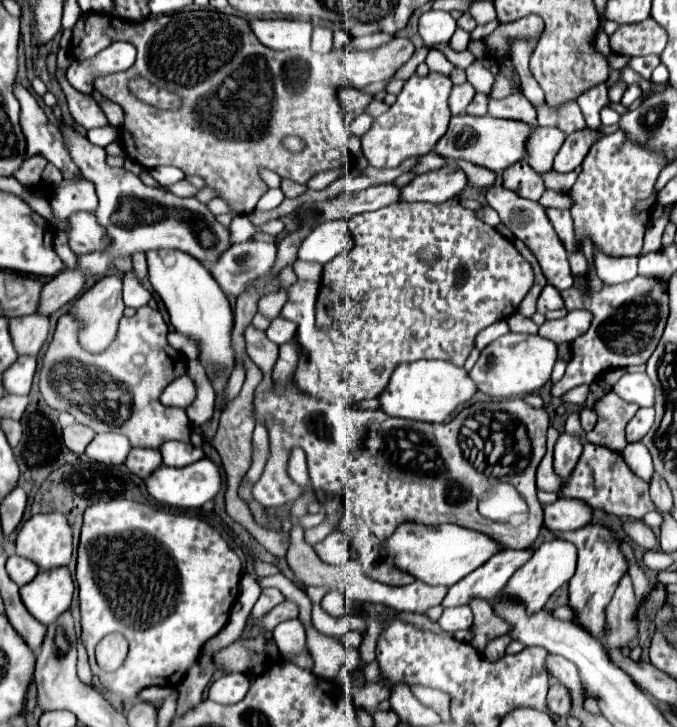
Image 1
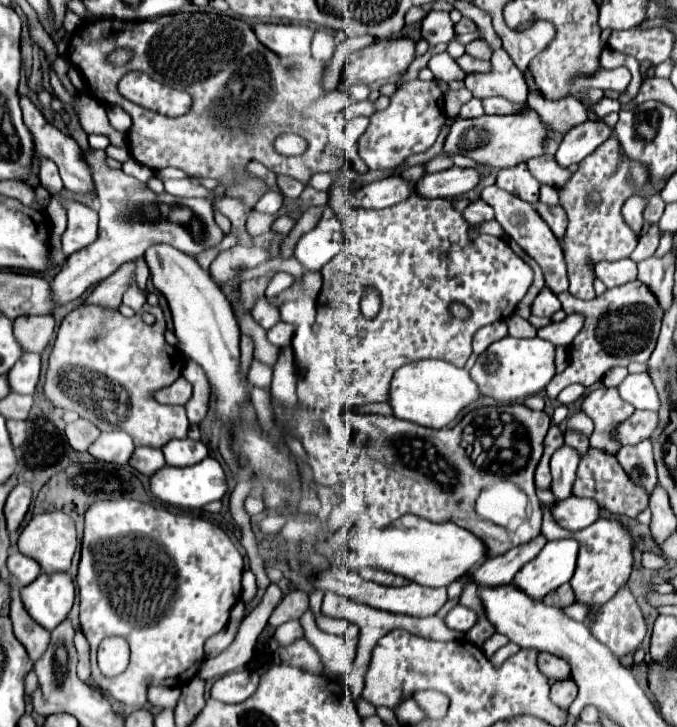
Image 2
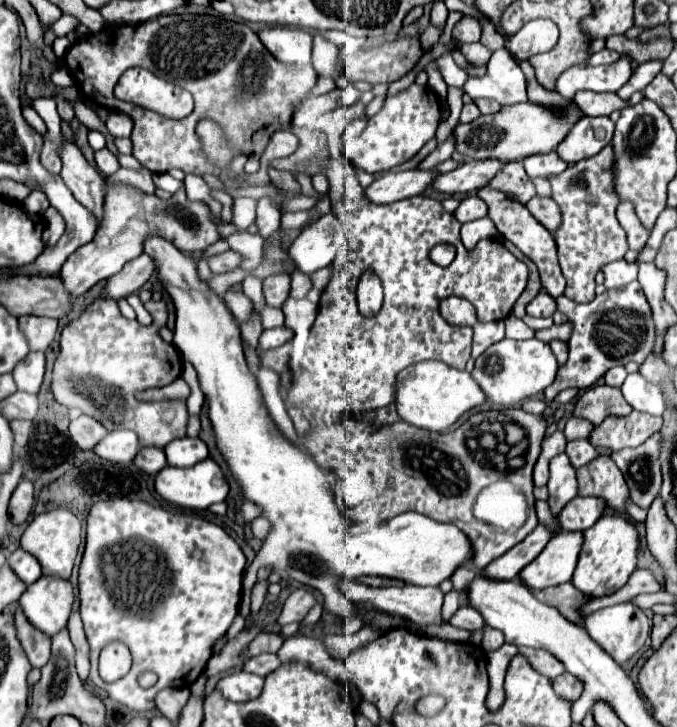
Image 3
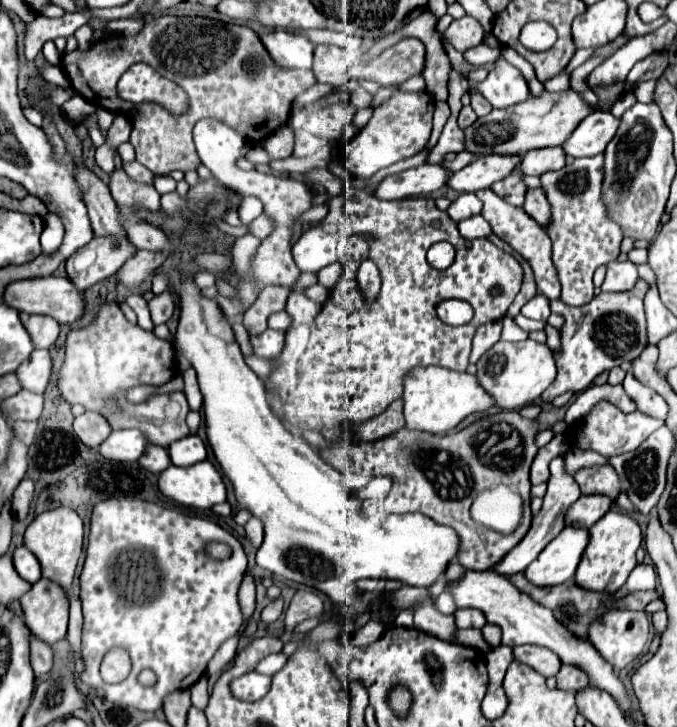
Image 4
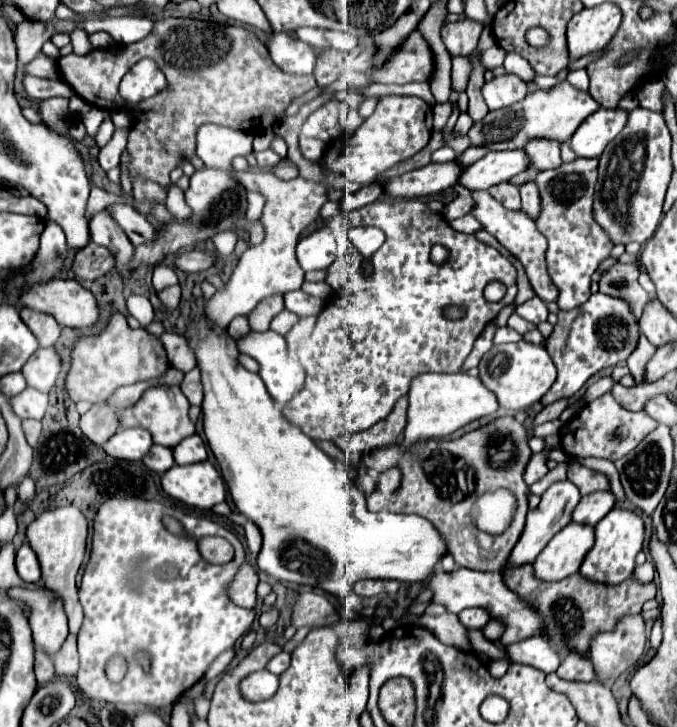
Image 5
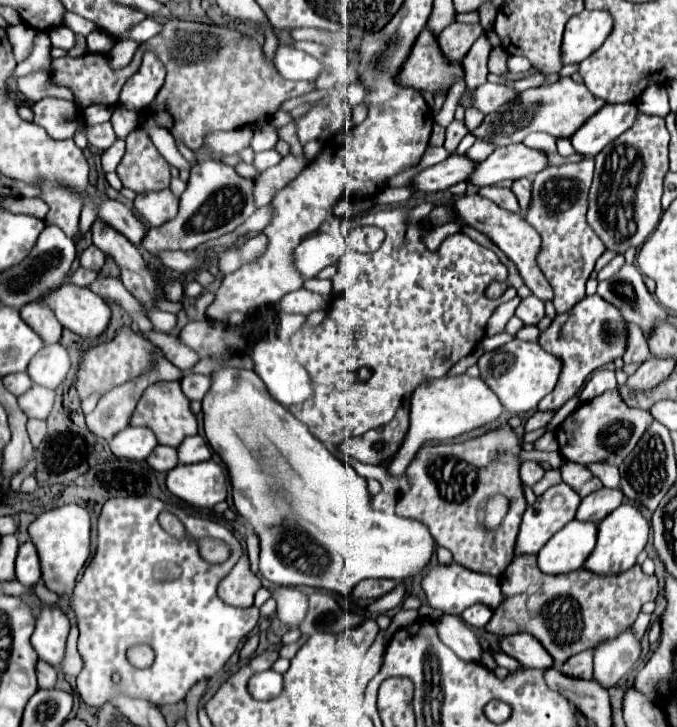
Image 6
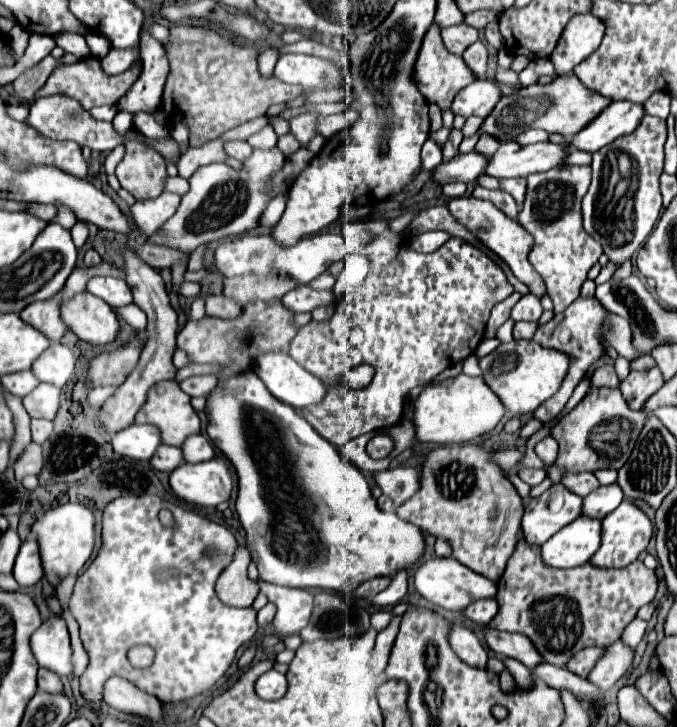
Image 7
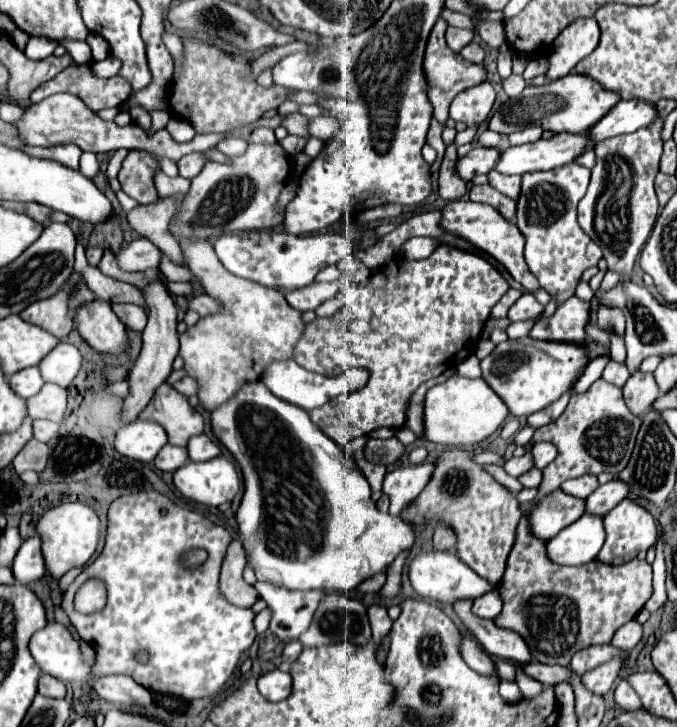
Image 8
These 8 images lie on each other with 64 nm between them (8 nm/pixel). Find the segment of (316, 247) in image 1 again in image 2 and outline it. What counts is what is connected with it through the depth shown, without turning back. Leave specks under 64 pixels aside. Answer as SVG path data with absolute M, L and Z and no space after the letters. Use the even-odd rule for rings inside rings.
M336 216L322 218L314 230L306 232L294 248L294 258L306 270L320 270L344 248L344 226Z

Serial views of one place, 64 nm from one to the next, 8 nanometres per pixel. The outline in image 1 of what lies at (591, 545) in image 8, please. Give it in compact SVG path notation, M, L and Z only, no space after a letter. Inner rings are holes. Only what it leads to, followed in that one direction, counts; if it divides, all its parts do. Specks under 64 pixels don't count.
M564 540L544 542L532 554L532 558L514 572L514 576L508 580L508 584L504 588L504 594L524 602L528 612L538 612L560 586L568 584L574 570L576 570L576 546L572 542L564 542Z

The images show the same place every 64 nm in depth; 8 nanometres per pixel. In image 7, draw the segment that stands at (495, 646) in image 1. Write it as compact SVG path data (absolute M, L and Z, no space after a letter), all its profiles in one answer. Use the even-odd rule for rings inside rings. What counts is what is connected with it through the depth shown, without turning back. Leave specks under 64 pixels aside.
M518 540L514 556L508 560L506 572L498 580L498 614L492 618L490 626L504 632L520 632L532 640L536 650L544 662L554 666L566 666L568 660L588 646L608 646L614 644L622 630L636 618L636 612L652 602L656 594L656 576L654 570L648 570L642 560L634 560L626 568L598 568L592 564L584 564L580 568L548 568L542 560L540 546L528 544L526 540Z

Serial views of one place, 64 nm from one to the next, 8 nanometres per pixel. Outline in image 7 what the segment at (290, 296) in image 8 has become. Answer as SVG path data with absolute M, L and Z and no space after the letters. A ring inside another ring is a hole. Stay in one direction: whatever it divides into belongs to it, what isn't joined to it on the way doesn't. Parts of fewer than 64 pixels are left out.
M296 286L282 296L282 302L292 312L312 312L318 306L332 304L332 290L314 290L310 286Z

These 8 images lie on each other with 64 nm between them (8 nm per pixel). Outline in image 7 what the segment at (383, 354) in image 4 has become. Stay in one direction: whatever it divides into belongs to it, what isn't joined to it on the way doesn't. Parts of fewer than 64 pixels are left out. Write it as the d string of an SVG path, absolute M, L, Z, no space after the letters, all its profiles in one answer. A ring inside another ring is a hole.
M372 218L364 220L362 224L364 230L374 234L372 242L362 244L358 248L370 260L370 270L364 278L362 290L344 296L342 302L336 304L334 316L328 318L326 322L312 320L306 326L302 326L290 344L294 364L304 366L308 372L318 376L326 384L332 384L332 390L320 404L300 408L298 412L314 426L314 430L320 436L330 440L336 448L342 448L348 440L356 436L398 424L402 418L404 400L408 392L416 386L428 384L442 370L474 354L476 346L484 338L492 306L502 302L514 292L500 266L484 252L462 242L460 238L450 238L444 246L440 246L432 254L418 254L408 248L406 238L402 238L396 232L390 232L384 220ZM358 364L370 364L376 374L366 388L358 392L346 390L340 384L340 380L350 368Z

